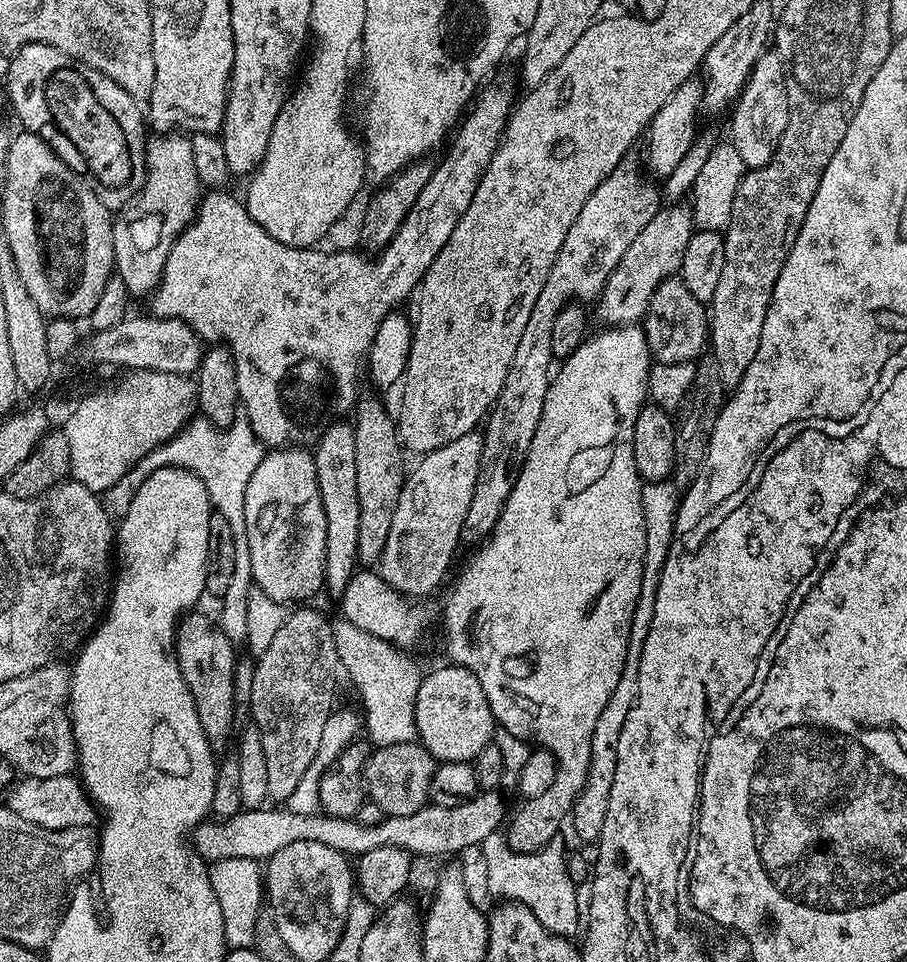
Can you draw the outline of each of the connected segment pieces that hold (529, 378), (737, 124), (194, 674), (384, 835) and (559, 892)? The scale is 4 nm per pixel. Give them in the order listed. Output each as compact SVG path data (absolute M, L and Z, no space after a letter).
M632 154L625 156L622 163L605 178L602 186L598 186L598 190L594 190L594 194L586 198L586 206L582 206L578 218L574 218L574 226L570 226L570 231L566 233L566 242L562 242L562 250L558 250L558 258L554 258L554 266L546 278L546 286L542 286L542 291L534 302L534 310L530 310L530 319L522 330L518 350L514 350L514 362L510 362L510 370L506 374L502 390L482 428L484 445L482 462L478 466L478 482L474 486L474 498L470 498L470 510L466 510L466 522L462 526L460 535L465 545L476 546L491 537L494 526L506 506L506 498L510 498L510 490L514 490L514 482L530 450L530 442L534 442L534 430L538 430L538 422L542 418L542 406L546 402L548 387L552 385L554 375L554 357L550 345L552 326L554 318L558 318L558 310L573 302L595 301L606 286L606 278L610 278L614 266L618 266L622 254L626 254L630 242L638 238L638 233L646 227L646 222L650 222L650 218L654 218L654 214L662 207L659 190L651 184L653 183L651 179L644 180L645 173L639 172L639 168L642 168L641 161L639 164L634 157Z
M766 50L757 58L744 88L734 101L731 116L730 143L738 150L738 154L742 154L745 169L751 170L766 166L766 162L770 162L770 158L782 138L782 130L786 130L788 121L786 78L784 77L784 63L779 52Z
M192 610L187 613L176 625L176 638L174 651L176 661L182 670L182 678L194 698L194 706L198 710L198 722L202 722L202 730L214 750L220 750L228 744L228 735L236 724L236 711L238 705L234 698L234 674L236 673L236 662L238 653L234 643L226 636L215 619L203 616L200 610Z
M484 790L471 800L429 803L418 810L418 814L385 816L378 826L362 826L355 818L347 820L316 812L298 814L284 806L249 808L233 816L205 819L192 833L190 843L205 862L266 862L278 854L282 846L290 846L290 842L322 842L354 858L378 850L378 846L398 846L416 858L448 856L451 852L464 852L475 844L476 847L483 845L484 840L505 823L504 800L500 794L496 790Z
M539 848L537 852L516 852L512 855L512 858L508 856L492 856L492 873L490 873L490 866L482 866L483 875L486 877L486 883L488 883L488 888L493 892L494 895L500 896L496 898L503 898L508 902L515 902L517 904L524 904L531 910L534 914L534 918L538 918L538 922L542 922L542 926L546 926L546 930L550 930L554 934L559 936L567 936L569 938L575 937L576 927L581 927L582 924L582 900L576 897L576 887L578 887L577 881L570 878L568 873L568 866L570 860L566 855L566 852L547 852L544 848Z

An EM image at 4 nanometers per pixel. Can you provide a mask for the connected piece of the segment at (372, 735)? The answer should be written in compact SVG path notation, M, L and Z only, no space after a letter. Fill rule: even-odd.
M343 616L331 619L333 636L335 638L336 650L339 663L344 666L356 686L361 698L364 728L369 741L377 747L386 745L398 745L399 742L417 741L417 726L414 718L414 706L417 704L418 686L423 680L417 664L409 657L407 651L396 647L391 641L378 638L368 631L354 626L352 622Z

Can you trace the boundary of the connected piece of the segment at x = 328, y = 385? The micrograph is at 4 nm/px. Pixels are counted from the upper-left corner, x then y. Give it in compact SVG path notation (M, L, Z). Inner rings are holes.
M499 72L477 91L470 111L455 129L456 137L455 132L451 137L452 145L450 140L443 149L440 165L437 163L433 167L430 182L422 186L422 194L418 194L402 226L398 226L398 234L373 255L376 256L373 260L356 252L319 252L321 249L316 246L286 246L278 242L278 238L270 238L270 234L250 218L241 197L239 200L231 196L228 190L203 193L196 216L174 242L170 258L166 258L160 285L150 297L150 312L153 316L185 320L201 341L212 342L208 340L215 336L224 339L221 341L231 348L238 370L238 394L243 415L261 444L269 449L315 445L329 421L343 417L340 416L343 412L353 411L361 391L360 370L362 374L362 365L379 324L391 312L397 311L411 292L413 295L419 289L434 258L438 258L442 246L446 246L450 234L454 234L458 218L462 218L466 206L474 202L474 190L478 190L478 182L498 150L508 117L518 100L517 77L513 73L511 76L508 72Z

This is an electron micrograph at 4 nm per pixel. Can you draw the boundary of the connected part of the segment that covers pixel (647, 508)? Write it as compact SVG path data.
M671 479L653 480L644 484L642 490L642 514L646 526L646 558L644 559L644 577L642 578L642 594L638 594L638 606L634 610L634 622L630 626L630 642L626 650L622 674L619 682L606 702L601 717L594 726L594 737L591 738L591 764L587 772L586 786L575 800L570 813L572 824L578 837L593 843L601 834L606 820L606 805L610 802L610 791L614 784L614 766L617 765L618 739L624 729L626 716L633 708L638 690L638 666L641 665L642 646L646 642L646 634L650 630L650 622L654 618L654 598L658 594L658 582L662 574L662 566L666 554L670 552L672 531L676 525L678 507L678 489Z

